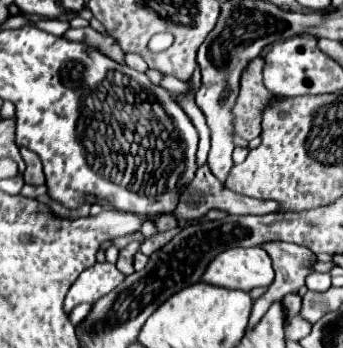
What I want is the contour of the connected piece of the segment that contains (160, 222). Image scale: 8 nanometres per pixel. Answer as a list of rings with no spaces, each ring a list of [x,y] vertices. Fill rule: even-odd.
[[[168,214],[156,216],[153,222],[159,232],[172,229],[172,227],[178,225],[177,219],[174,219],[173,216]]]

